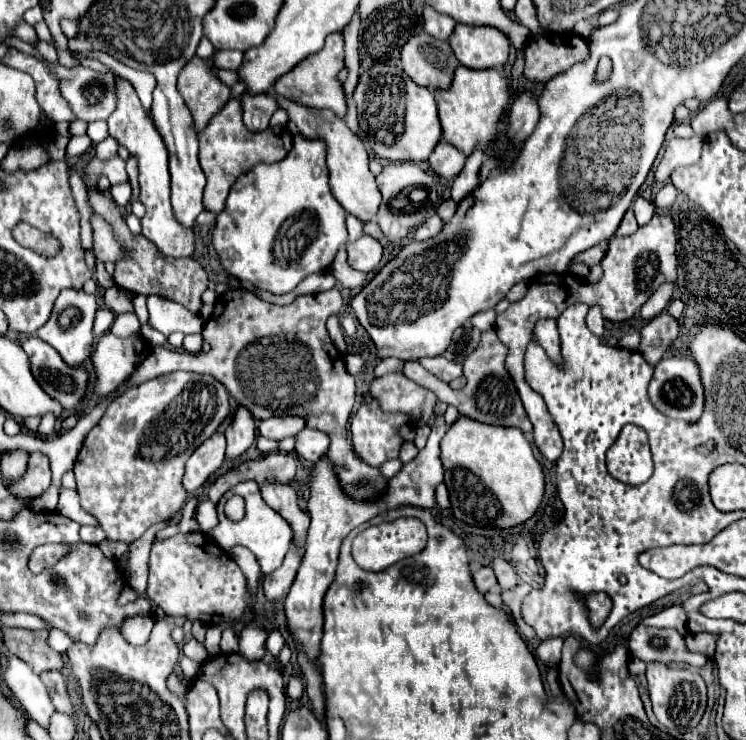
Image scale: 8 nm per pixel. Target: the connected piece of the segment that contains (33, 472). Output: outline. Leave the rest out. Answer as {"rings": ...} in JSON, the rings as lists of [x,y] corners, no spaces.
{"rings":[[[31,452],[27,472],[21,478],[9,482],[9,492],[21,500],[37,498],[49,488],[49,484],[51,484],[49,458],[41,452]]]}

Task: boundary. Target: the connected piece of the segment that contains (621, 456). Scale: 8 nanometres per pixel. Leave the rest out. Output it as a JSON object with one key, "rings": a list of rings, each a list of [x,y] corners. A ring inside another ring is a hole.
{"rings":[[[628,424],[607,452],[607,470],[621,482],[641,484],[653,474],[653,460],[643,429]]]}

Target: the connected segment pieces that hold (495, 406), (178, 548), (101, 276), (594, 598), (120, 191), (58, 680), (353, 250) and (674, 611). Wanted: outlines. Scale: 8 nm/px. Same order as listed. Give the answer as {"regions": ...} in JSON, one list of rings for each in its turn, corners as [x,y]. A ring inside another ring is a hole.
{"regions":[[[[489,330],[489,332],[481,334],[481,344],[477,346],[477,352],[473,352],[463,362],[463,374],[467,378],[467,384],[461,390],[451,390],[445,382],[437,380],[431,372],[427,372],[419,362],[403,362],[403,374],[409,380],[433,390],[435,396],[441,402],[453,404],[459,410],[459,414],[465,414],[465,416],[469,416],[473,420],[479,420],[479,422],[485,422],[485,424],[517,426],[525,434],[529,434],[531,432],[531,422],[529,422],[527,412],[525,412],[525,408],[521,404],[519,392],[517,392],[515,384],[513,384],[513,378],[505,368],[507,354],[509,354],[509,348],[499,342],[495,330]]],[[[203,532],[175,534],[173,538],[153,544],[145,596],[167,616],[205,620],[205,624],[217,624],[221,628],[239,620],[255,600],[237,564]]],[[[97,260],[97,266],[95,266],[95,280],[97,280],[99,286],[103,286],[103,288],[111,288],[111,286],[115,284],[113,278],[107,274],[103,262],[99,262],[99,260]]],[[[597,592],[597,594],[587,594],[583,596],[583,604],[589,612],[589,622],[593,628],[601,628],[601,624],[607,620],[611,608],[613,608],[613,602],[607,594],[603,592]]],[[[129,184],[111,186],[111,198],[117,206],[125,206],[129,202],[129,196],[131,196],[131,186]]],[[[49,670],[49,672],[41,672],[39,678],[41,678],[43,684],[47,686],[47,692],[49,692],[51,702],[53,702],[53,706],[57,708],[57,712],[69,714],[69,712],[71,712],[71,700],[69,700],[67,688],[65,688],[63,676],[61,676],[57,670]]],[[[367,234],[357,238],[355,242],[347,242],[345,250],[347,250],[349,266],[359,270],[359,272],[365,272],[365,274],[375,270],[381,262],[381,256],[383,256],[381,244]]],[[[673,605],[653,616],[649,616],[641,621],[649,626],[665,626],[665,628],[675,628],[677,632],[685,634],[687,630],[687,617],[681,605]]]]}

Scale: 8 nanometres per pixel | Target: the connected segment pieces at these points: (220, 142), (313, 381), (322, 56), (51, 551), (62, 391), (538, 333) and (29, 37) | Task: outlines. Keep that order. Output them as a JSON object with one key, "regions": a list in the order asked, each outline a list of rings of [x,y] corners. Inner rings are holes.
{"regions":[[[[231,98],[225,108],[209,120],[207,128],[199,134],[199,164],[207,176],[207,186],[205,186],[205,196],[203,196],[203,206],[205,210],[219,214],[225,208],[227,194],[235,180],[249,172],[253,166],[265,162],[273,164],[285,158],[285,154],[293,148],[293,136],[287,130],[287,126],[279,128],[267,128],[261,132],[249,132],[239,118],[239,98]]],[[[243,288],[227,290],[217,298],[215,310],[203,328],[205,342],[211,344],[207,354],[189,354],[157,346],[123,384],[105,396],[105,400],[113,402],[129,388],[175,370],[211,374],[227,388],[239,406],[245,406],[253,414],[255,420],[287,414],[303,416],[309,428],[325,432],[331,438],[327,456],[337,464],[337,476],[345,492],[353,500],[377,498],[385,490],[387,478],[379,474],[379,468],[355,460],[357,456],[353,454],[347,434],[347,420],[355,404],[355,378],[347,372],[343,356],[335,350],[325,330],[329,316],[339,314],[341,308],[343,296],[337,288],[297,296],[287,306],[265,302]]],[[[333,32],[327,36],[323,50],[319,50],[313,56],[307,56],[289,76],[281,76],[281,82],[277,82],[275,92],[287,100],[293,100],[297,104],[305,104],[311,108],[329,108],[333,110],[339,118],[347,116],[347,100],[343,92],[343,84],[339,82],[337,74],[343,68],[343,36],[341,32]]],[[[45,544],[45,546],[37,546],[31,556],[29,556],[29,570],[33,574],[39,574],[51,566],[55,566],[61,558],[65,558],[69,554],[71,546],[69,544]]],[[[37,336],[27,338],[21,348],[27,352],[31,372],[41,388],[65,410],[75,410],[87,388],[87,370],[81,366],[69,368],[63,364],[55,348]]],[[[545,318],[545,320],[539,320],[535,324],[535,340],[545,348],[547,356],[559,364],[563,358],[561,358],[561,346],[559,346],[559,334],[557,334],[557,324],[555,320],[551,318]]],[[[27,22],[25,24],[19,24],[17,28],[15,28],[15,36],[17,38],[21,38],[23,42],[27,42],[27,44],[31,44],[31,46],[35,46],[37,44],[37,34],[35,34],[35,28],[33,26],[29,26]]]]}

